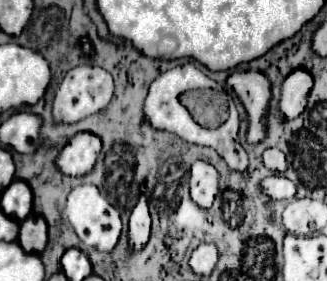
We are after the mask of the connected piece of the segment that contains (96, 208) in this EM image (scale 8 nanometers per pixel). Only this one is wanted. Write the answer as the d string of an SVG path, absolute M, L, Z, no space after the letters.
M75 186L67 198L65 214L77 236L97 250L109 252L115 248L121 226L111 224L111 204L101 196L97 186Z

